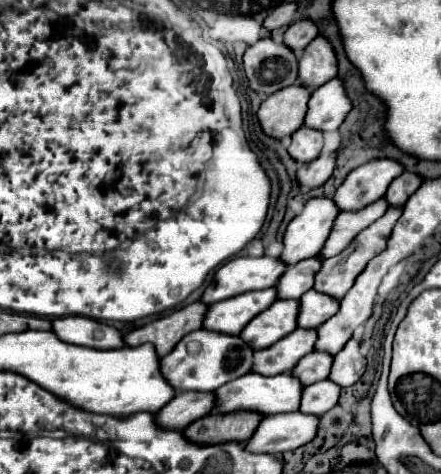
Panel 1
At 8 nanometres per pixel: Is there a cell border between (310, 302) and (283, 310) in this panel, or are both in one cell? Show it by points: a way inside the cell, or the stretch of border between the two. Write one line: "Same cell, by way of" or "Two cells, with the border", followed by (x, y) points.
Two cells, with the border (298, 326), (300, 300)

